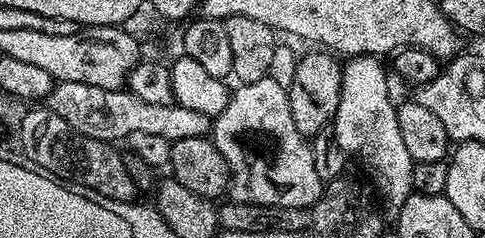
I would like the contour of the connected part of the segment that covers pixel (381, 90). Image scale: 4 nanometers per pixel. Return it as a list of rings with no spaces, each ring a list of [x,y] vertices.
[[[355,56],[345,61],[342,70],[342,97],[340,106],[334,115],[332,135],[336,142],[346,152],[351,161],[359,160],[366,167],[366,172],[378,183],[377,195],[386,199],[386,204],[391,210],[397,210],[404,206],[404,202],[414,192],[412,174],[415,162],[404,147],[404,141],[400,135],[400,122],[396,100],[390,97],[390,84],[386,81],[386,72],[382,69],[383,61],[372,56]]]

